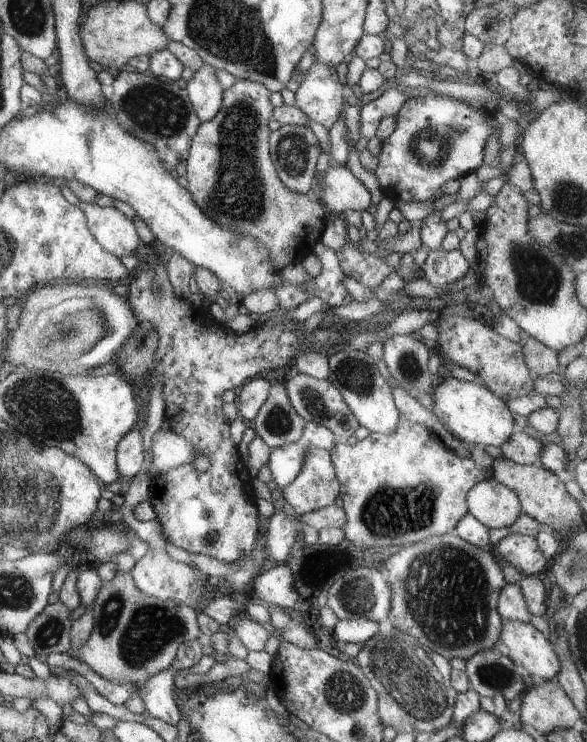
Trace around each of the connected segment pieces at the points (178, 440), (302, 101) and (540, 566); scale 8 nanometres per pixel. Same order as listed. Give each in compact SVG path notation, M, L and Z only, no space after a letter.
M158 430L153 437L152 446L153 460L148 466L148 473L151 478L162 476L172 468L184 466L194 462L196 450L194 446L180 434Z
M315 63L305 72L305 78L295 93L293 106L308 119L330 130L344 110L343 98L346 95L335 67Z
M510 533L496 543L500 556L516 567L520 574L529 577L537 576L548 564L537 540L530 535Z

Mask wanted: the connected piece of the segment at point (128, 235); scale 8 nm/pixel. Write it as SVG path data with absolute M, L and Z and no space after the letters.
M91 203L89 206L82 208L82 212L86 216L88 230L102 248L120 259L136 254L139 246L142 246L142 238L138 236L133 220L128 220L114 206L101 208L91 206Z

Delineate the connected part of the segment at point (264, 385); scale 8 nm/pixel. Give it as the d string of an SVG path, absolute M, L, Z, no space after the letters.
M252 378L237 391L235 405L245 422L251 424L270 395L270 382L264 378Z

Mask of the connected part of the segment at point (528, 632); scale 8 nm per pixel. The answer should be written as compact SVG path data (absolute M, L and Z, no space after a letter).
M506 620L503 622L500 642L508 648L508 657L515 666L523 666L533 676L543 680L554 680L560 672L560 660L554 652L554 645L546 639L546 636L539 632L529 622L518 622Z

